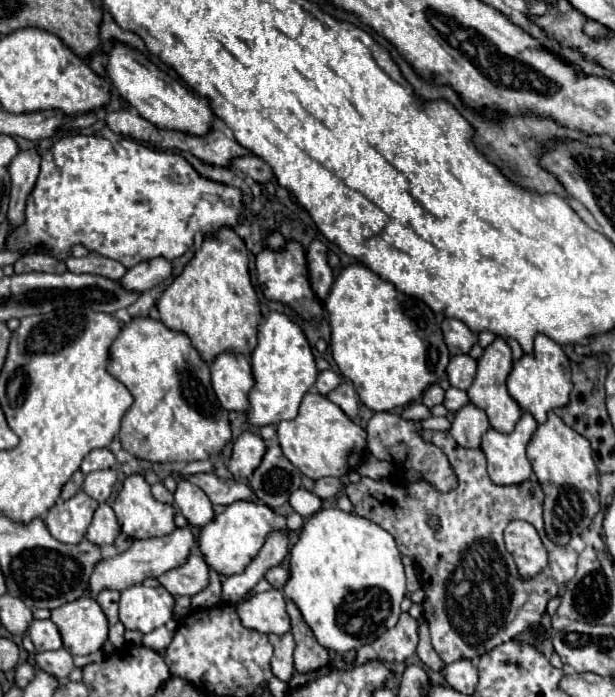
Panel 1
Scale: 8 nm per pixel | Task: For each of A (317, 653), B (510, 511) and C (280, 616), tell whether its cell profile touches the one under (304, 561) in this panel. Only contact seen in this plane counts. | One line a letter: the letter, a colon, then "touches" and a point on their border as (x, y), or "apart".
A: touches (308, 625)
B: touches (381, 527)
C: touches (283, 594)

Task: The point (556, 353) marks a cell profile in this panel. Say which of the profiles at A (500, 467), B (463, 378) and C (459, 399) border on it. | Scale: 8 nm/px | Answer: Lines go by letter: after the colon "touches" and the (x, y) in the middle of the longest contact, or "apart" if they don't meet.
A: touches (531, 414)
B: apart
C: apart

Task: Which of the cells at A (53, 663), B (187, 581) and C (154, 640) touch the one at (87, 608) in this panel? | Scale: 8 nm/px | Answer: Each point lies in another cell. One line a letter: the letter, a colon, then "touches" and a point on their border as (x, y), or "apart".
A: touches (68, 651)
B: apart
C: apart

